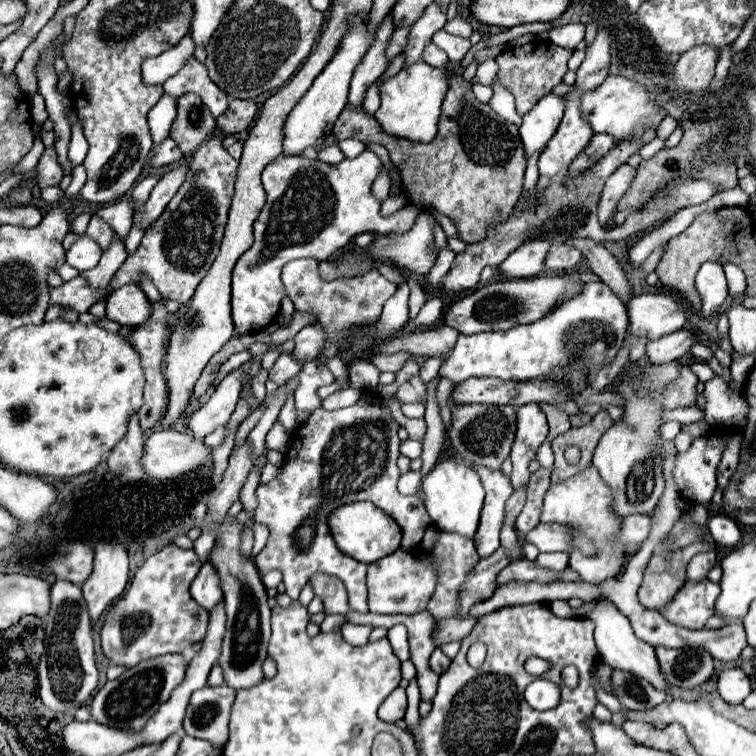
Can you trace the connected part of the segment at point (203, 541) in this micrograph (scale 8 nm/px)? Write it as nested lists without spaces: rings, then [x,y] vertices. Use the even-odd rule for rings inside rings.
[[[204,532],[204,534],[194,542],[194,552],[198,554],[198,558],[200,558],[202,562],[208,560],[212,548],[214,548],[214,532],[210,532],[210,534]]]

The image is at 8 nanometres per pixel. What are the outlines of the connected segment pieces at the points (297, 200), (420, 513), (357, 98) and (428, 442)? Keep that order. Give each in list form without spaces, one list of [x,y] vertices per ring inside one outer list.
[[[364,150],[360,156],[352,160],[342,160],[334,166],[302,156],[278,156],[264,168],[262,186],[266,190],[266,204],[254,222],[254,244],[238,258],[232,272],[232,318],[238,334],[258,332],[260,328],[266,328],[276,320],[280,312],[280,302],[286,296],[284,284],[280,280],[280,272],[286,262],[298,258],[314,258],[322,262],[328,260],[334,252],[342,250],[354,236],[362,232],[403,234],[414,224],[420,209],[412,208],[412,204],[396,211],[390,218],[380,216],[380,202],[372,196],[370,186],[374,178],[382,172],[382,168],[382,160],[370,150]]]
[[[364,392],[358,404],[342,410],[314,410],[308,422],[294,432],[286,452],[288,462],[282,466],[280,474],[268,484],[260,484],[256,490],[258,508],[254,520],[270,528],[268,544],[256,556],[260,574],[280,570],[286,594],[292,600],[298,600],[302,586],[312,574],[322,572],[336,576],[348,590],[350,606],[358,612],[368,612],[364,582],[366,564],[336,548],[326,526],[326,516],[342,504],[371,501],[402,528],[402,550],[430,552],[438,538],[438,528],[434,528],[420,498],[402,496],[396,490],[400,478],[396,466],[400,456],[398,444],[398,422],[392,420],[380,398],[370,396],[370,392]]]
[[[386,16],[382,26],[376,32],[376,40],[374,40],[372,48],[368,50],[362,64],[358,64],[358,68],[354,72],[354,78],[350,82],[348,106],[362,106],[362,100],[364,100],[364,94],[366,94],[368,86],[386,70],[388,60],[384,56],[384,48],[386,48],[386,42],[390,40],[392,32],[394,32],[392,20],[390,20],[390,16]]]
[[[434,378],[432,382],[428,382],[428,404],[426,404],[426,424],[428,424],[428,430],[426,430],[426,436],[424,436],[424,450],[422,450],[422,476],[426,476],[426,472],[430,472],[430,468],[434,468],[438,456],[440,456],[440,448],[442,448],[442,442],[444,442],[444,424],[440,420],[440,414],[438,414],[438,404],[436,404],[436,384],[438,384],[438,378]]]

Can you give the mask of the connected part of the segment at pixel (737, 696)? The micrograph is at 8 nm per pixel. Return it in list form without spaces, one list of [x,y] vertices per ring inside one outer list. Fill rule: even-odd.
[[[730,666],[718,674],[716,692],[728,704],[742,704],[742,700],[750,694],[750,678],[738,666]]]

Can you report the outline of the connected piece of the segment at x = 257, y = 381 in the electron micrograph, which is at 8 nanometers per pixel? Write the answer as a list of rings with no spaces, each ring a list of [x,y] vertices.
[[[260,372],[260,374],[254,378],[254,382],[252,382],[252,392],[254,392],[254,396],[256,396],[258,402],[262,402],[264,396],[266,396],[264,382],[266,382],[266,372]]]

